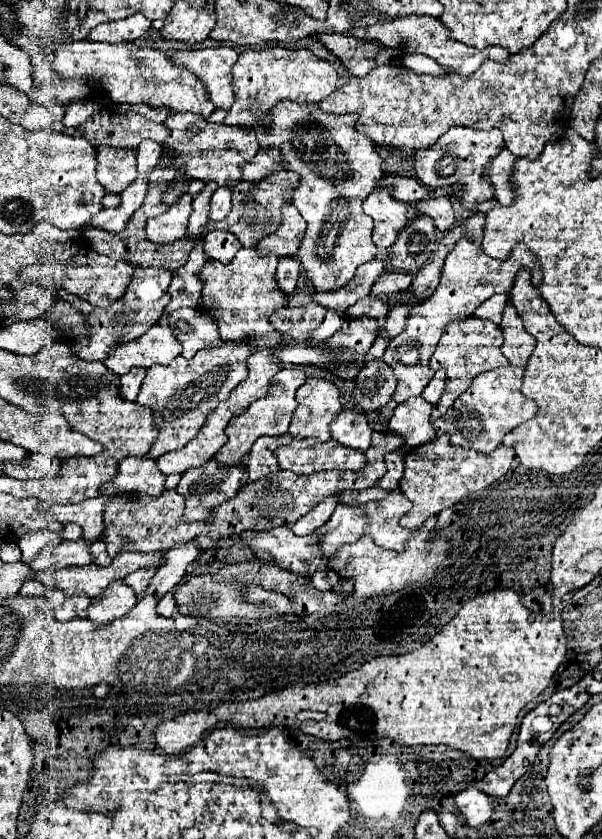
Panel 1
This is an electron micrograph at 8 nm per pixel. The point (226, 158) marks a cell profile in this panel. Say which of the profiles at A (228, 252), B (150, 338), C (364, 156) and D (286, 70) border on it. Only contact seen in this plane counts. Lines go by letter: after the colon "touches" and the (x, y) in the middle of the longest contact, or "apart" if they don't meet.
A: apart
B: apart
C: touches (257, 140)
D: touches (239, 126)

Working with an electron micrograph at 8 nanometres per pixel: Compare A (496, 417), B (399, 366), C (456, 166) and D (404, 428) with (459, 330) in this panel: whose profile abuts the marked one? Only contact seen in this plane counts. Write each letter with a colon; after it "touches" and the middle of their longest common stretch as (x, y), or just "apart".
A: touches (468, 387)
B: touches (441, 336)
C: apart
D: touches (431, 413)

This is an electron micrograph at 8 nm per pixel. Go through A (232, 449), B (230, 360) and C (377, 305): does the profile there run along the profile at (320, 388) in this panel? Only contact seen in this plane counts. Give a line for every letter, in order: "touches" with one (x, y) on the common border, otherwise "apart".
A: touches (296, 403)
B: apart
C: apart

